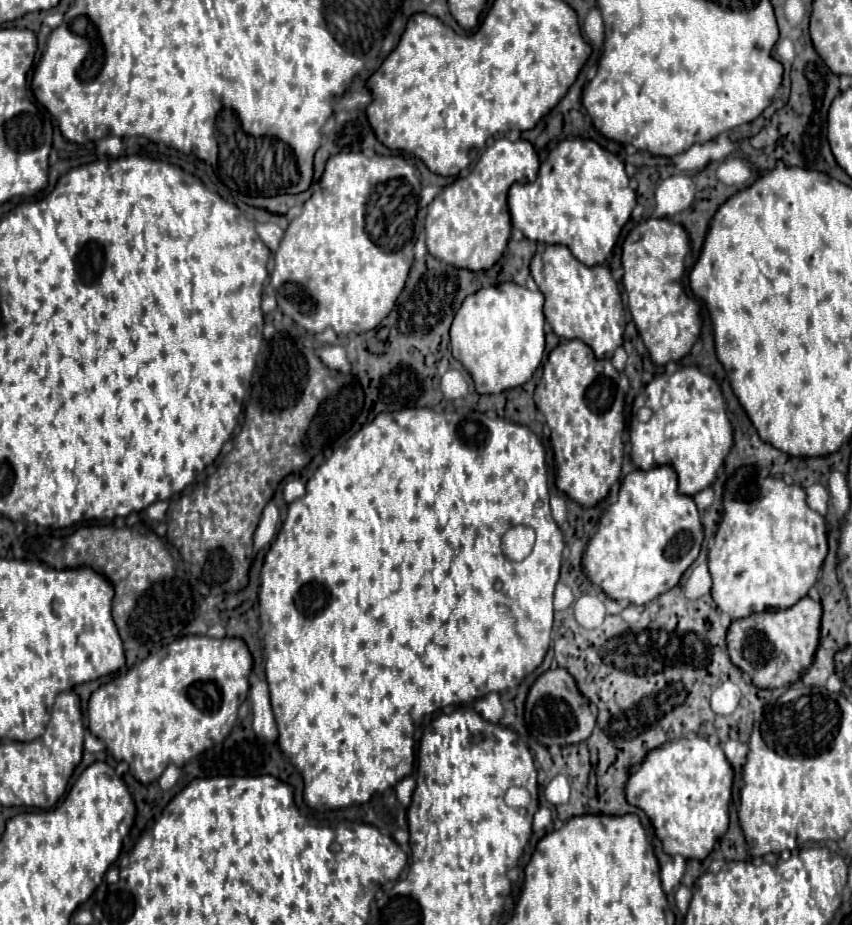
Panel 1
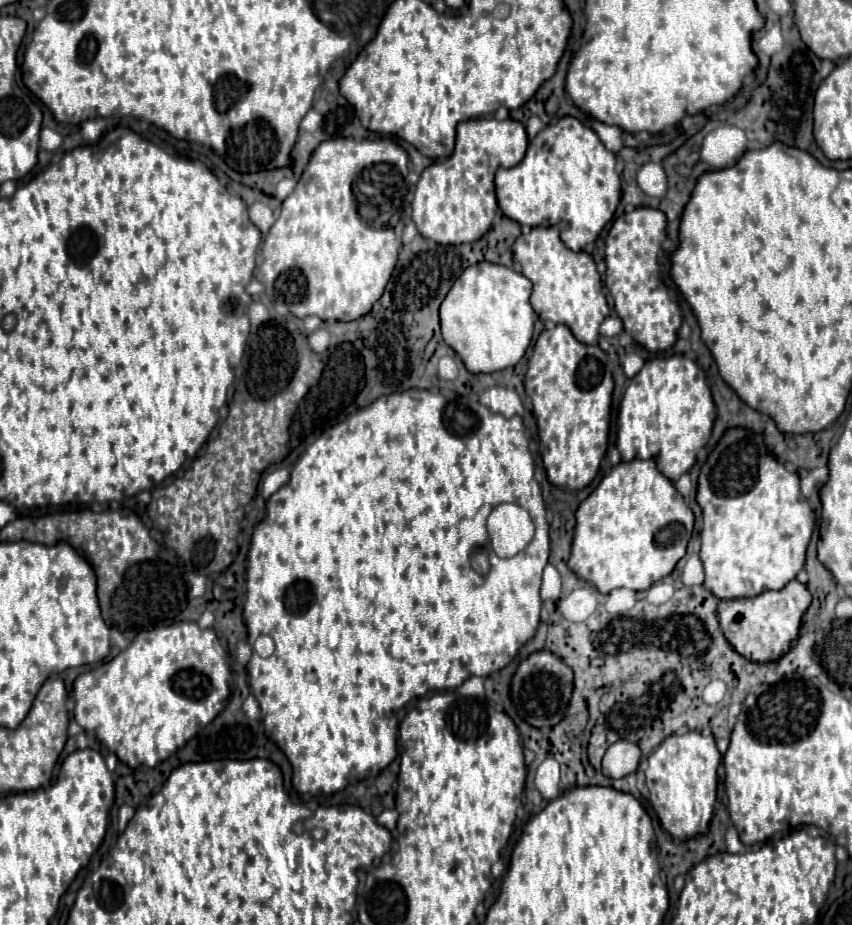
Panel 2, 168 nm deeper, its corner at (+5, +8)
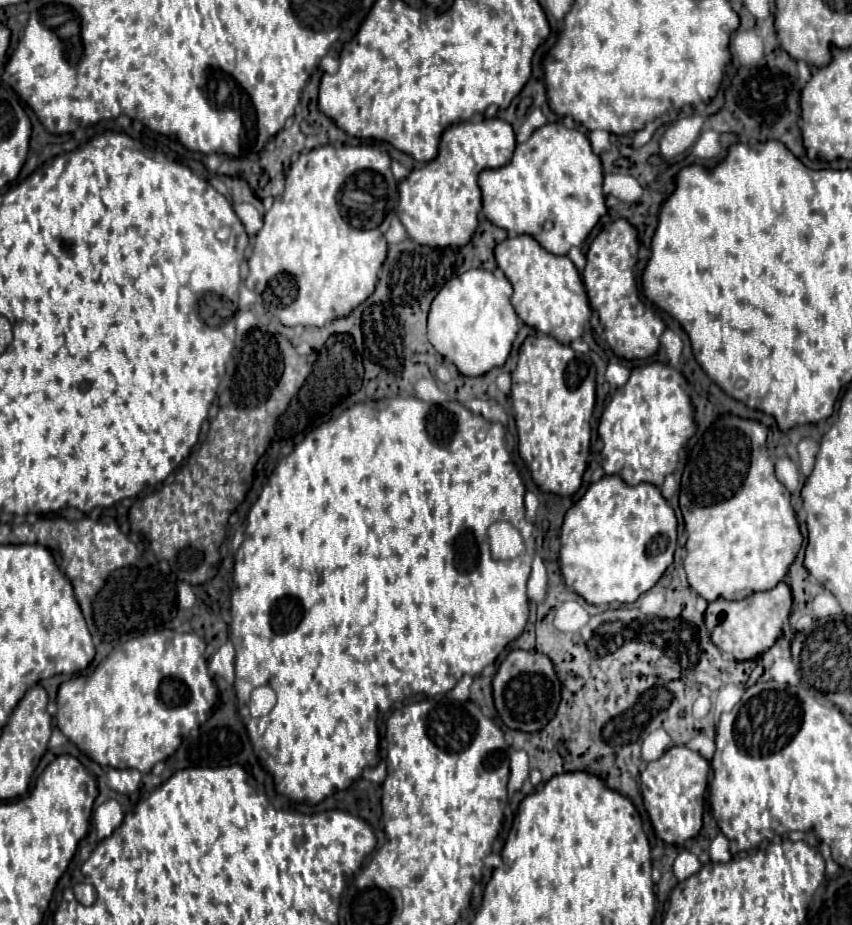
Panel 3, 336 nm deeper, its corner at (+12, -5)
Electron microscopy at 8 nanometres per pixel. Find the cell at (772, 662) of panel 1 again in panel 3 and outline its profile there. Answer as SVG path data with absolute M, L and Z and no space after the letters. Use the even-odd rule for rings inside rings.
M780 582L772 590L754 592L742 600L718 598L708 604L704 612L704 622L710 632L712 642L722 650L730 652L736 660L758 658L766 652L782 634L782 624L788 620L792 608L792 594L786 582Z

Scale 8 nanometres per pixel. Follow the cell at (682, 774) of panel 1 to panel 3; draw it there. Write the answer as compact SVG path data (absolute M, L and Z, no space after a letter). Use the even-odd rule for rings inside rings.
M672 746L666 750L666 754L662 754L662 758L646 764L644 772L640 774L644 808L660 840L668 844L684 844L700 832L708 772L710 764L698 752L686 746Z

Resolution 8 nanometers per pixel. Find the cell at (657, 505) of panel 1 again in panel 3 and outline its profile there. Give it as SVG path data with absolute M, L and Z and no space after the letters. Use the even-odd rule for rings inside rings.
M602 476L564 516L558 556L562 578L588 604L636 602L672 564L676 526L676 514L656 486L628 486L620 476Z

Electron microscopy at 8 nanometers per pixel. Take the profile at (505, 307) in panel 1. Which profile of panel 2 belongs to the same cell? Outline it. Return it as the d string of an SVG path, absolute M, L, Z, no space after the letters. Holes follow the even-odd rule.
M495 263L471 265L453 283L441 305L441 331L469 373L495 373L521 361L533 337L531 293L533 283L525 275Z

